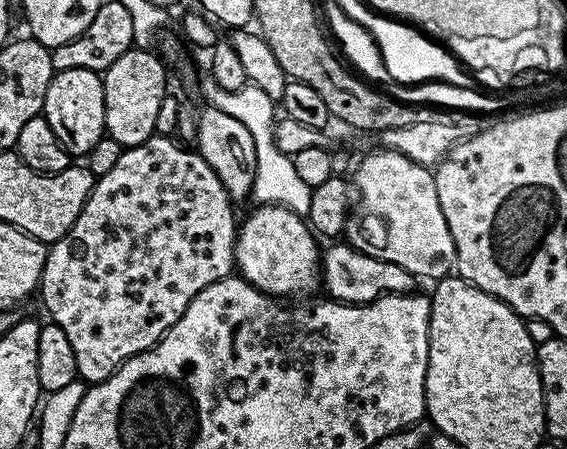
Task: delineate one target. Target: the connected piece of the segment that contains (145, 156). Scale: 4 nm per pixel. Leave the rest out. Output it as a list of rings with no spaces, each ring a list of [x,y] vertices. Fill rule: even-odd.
[[[156,134],[137,146],[124,148],[120,160],[113,165],[113,170],[109,170],[109,174],[101,174],[96,179],[81,214],[77,214],[77,222],[73,222],[71,229],[47,249],[47,261],[43,267],[41,281],[43,304],[51,315],[48,316],[50,323],[61,326],[61,330],[65,330],[65,335],[73,345],[73,354],[77,358],[78,379],[88,385],[100,384],[116,372],[126,360],[155,345],[177,322],[177,318],[185,314],[189,302],[193,302],[193,298],[201,294],[205,286],[232,275],[235,268],[237,216],[235,220],[235,212],[231,209],[233,207],[231,196],[225,190],[221,178],[213,174],[213,166],[209,166],[209,162],[205,162],[205,158],[201,158],[198,151],[191,149],[190,152],[189,149],[182,148],[173,141],[171,136]]]

